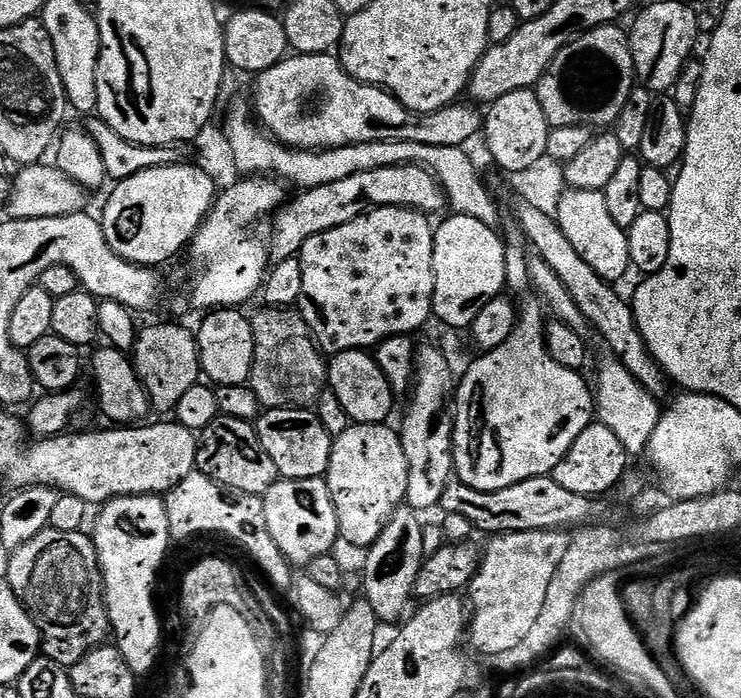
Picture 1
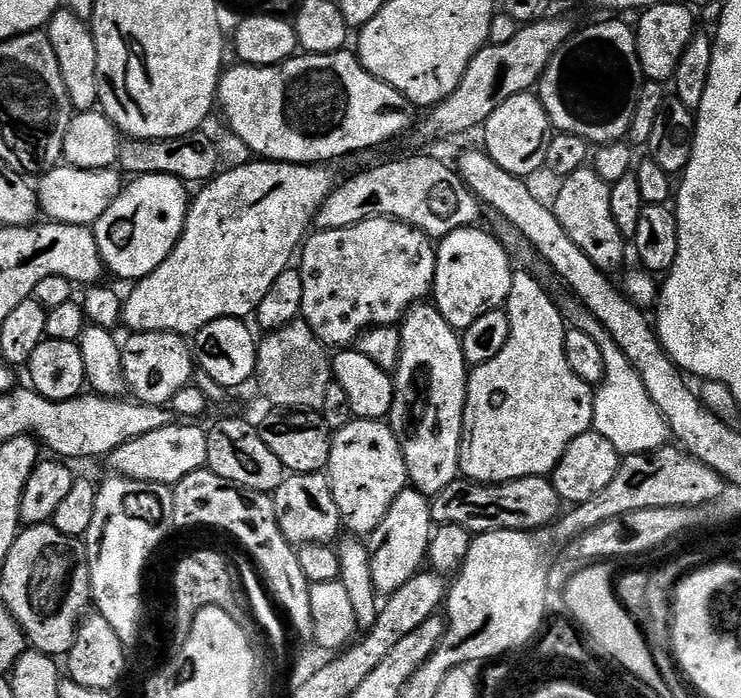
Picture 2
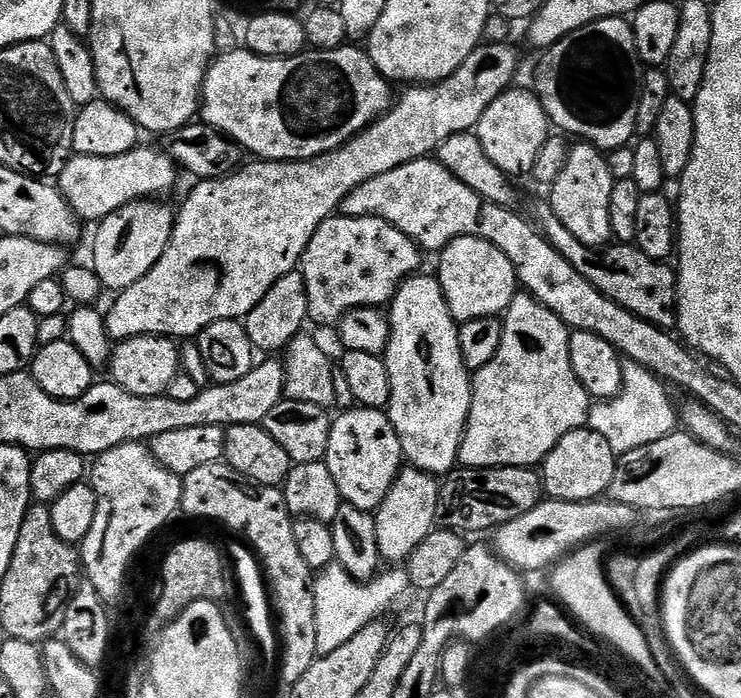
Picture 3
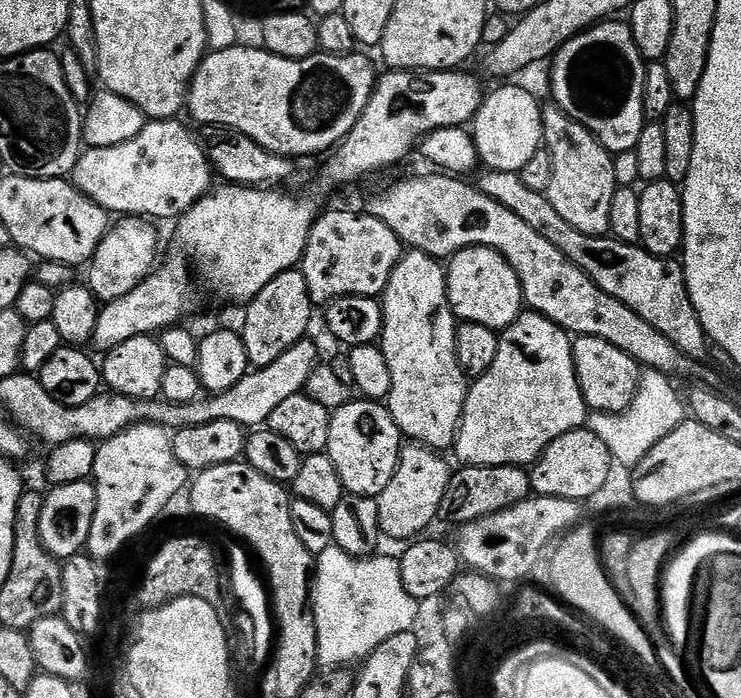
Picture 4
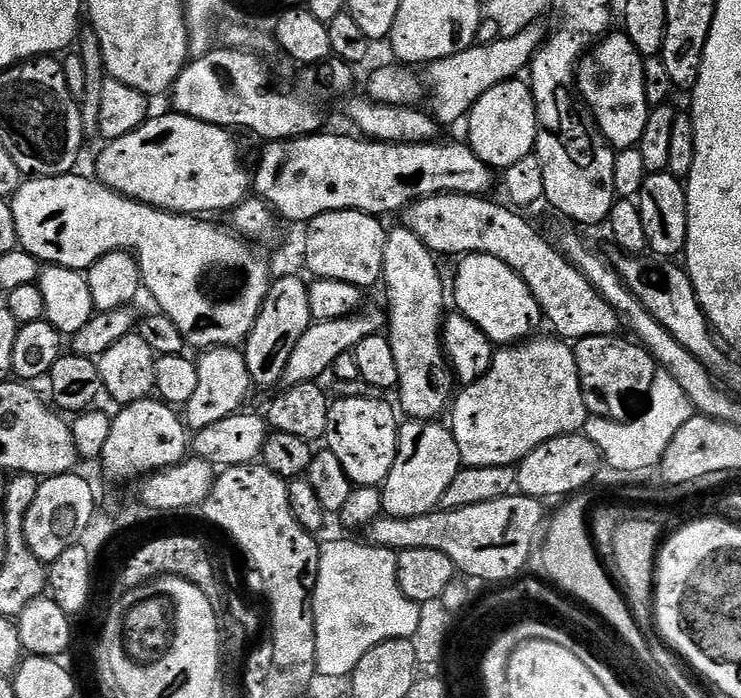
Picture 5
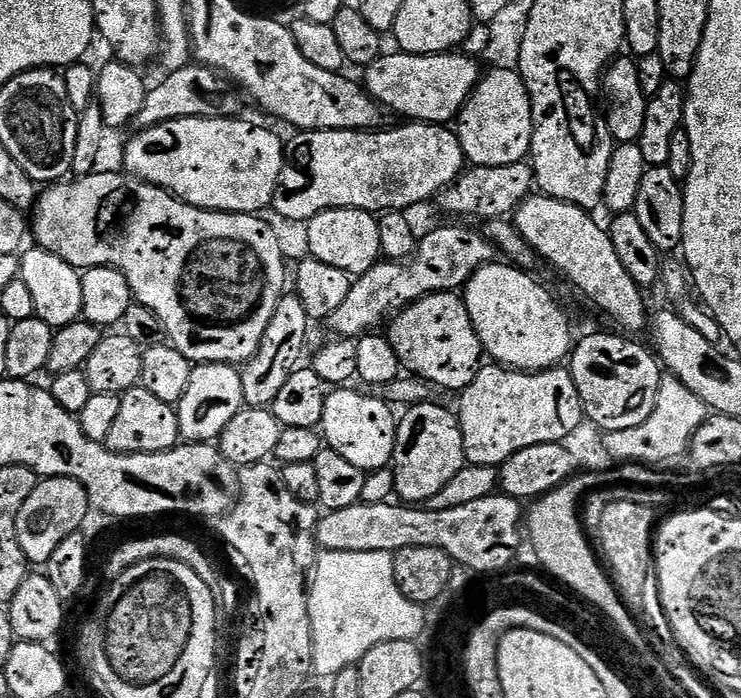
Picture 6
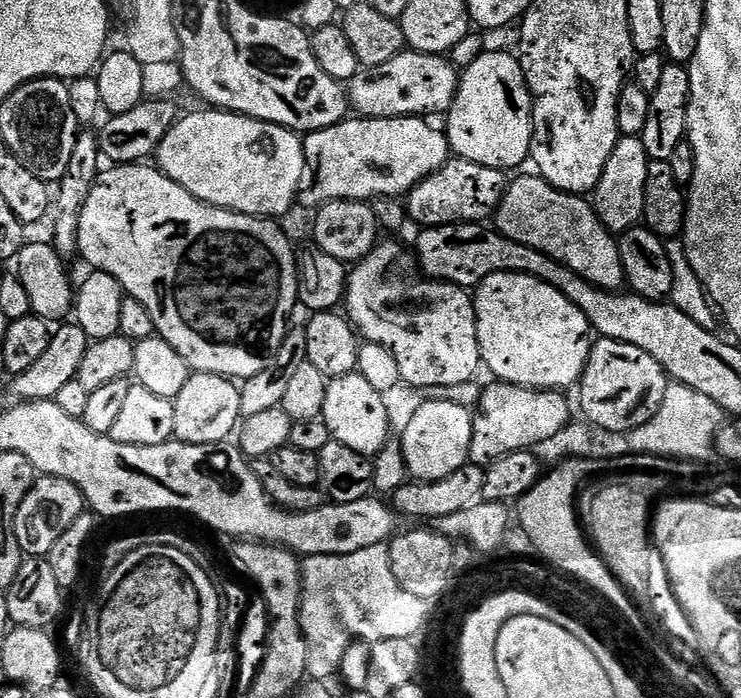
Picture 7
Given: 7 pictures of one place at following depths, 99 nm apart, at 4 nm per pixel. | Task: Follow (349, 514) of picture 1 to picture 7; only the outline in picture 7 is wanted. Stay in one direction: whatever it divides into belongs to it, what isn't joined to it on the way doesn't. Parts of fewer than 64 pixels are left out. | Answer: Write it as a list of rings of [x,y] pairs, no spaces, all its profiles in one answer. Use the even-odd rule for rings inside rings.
[[[357,371],[329,380],[322,418],[326,426],[330,426],[332,439],[342,442],[342,446],[350,446],[350,450],[358,450],[358,454],[375,458],[390,443],[388,431],[392,428],[392,420],[384,400],[387,400],[385,393],[374,390]]]

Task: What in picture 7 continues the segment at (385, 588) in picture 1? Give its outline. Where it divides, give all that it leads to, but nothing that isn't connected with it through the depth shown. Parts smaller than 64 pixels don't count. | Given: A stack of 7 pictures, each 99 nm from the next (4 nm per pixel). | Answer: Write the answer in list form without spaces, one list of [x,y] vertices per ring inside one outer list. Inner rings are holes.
[[[423,401],[408,420],[398,443],[404,455],[404,465],[413,481],[441,480],[469,463],[472,441],[473,409],[455,402]]]

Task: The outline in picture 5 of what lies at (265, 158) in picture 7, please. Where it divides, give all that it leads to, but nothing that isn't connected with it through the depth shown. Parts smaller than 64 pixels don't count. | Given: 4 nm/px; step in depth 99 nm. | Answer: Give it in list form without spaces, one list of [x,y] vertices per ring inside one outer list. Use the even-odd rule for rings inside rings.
[[[171,114],[172,116],[156,116],[153,115],[142,126],[138,126],[138,130],[134,130],[130,134],[126,134],[117,140],[107,141],[103,145],[104,149],[100,152],[100,157],[96,160],[96,172],[94,171],[95,179],[99,180],[110,190],[114,190],[118,194],[128,196],[132,200],[137,200],[143,204],[149,204],[151,208],[160,208],[164,212],[175,212],[181,216],[196,216],[197,214],[208,214],[204,212],[224,212],[237,208],[243,200],[249,199],[250,189],[252,188],[252,176],[250,168],[240,161],[240,148],[236,145],[236,140],[231,131],[226,128],[219,128],[217,124],[207,124],[201,120],[195,120],[189,116],[179,114]]]

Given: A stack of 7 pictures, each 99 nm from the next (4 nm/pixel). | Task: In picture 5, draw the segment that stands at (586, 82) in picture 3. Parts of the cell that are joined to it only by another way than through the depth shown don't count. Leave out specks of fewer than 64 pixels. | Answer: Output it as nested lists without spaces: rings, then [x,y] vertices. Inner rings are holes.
[[[616,30],[593,44],[578,65],[578,75],[574,80],[575,91],[613,149],[637,147],[642,138],[642,130],[646,130],[650,109],[646,102],[644,61],[645,57],[640,55],[634,42],[630,42],[623,31]]]

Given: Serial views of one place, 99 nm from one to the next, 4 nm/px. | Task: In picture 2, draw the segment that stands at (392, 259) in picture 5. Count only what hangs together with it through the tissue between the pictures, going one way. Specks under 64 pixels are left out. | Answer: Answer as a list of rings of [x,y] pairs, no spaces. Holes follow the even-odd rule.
[[[413,304],[399,325],[399,362],[393,373],[394,402],[388,415],[388,425],[398,438],[406,462],[411,487],[426,497],[434,497],[459,477],[461,434],[464,429],[465,390],[468,386],[468,365],[464,360],[459,333],[442,318],[435,305]]]

